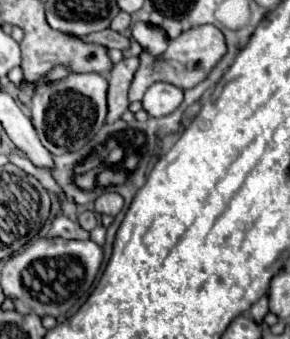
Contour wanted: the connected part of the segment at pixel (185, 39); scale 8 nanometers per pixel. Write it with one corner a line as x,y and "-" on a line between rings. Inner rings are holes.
205,24
205,26
197,26
197,28
191,28
187,32
183,32
179,36
179,42
171,42
169,46
169,52
165,52
161,58
153,58
151,54
147,52
141,52
141,64
139,64
139,70
135,72
135,78
133,78
133,84
129,88
129,102
135,102
135,100
141,100
145,90
153,84
153,82
169,82
169,84
175,84
179,88
193,88
197,86
199,82
203,82
209,72
215,68
215,64
225,56
227,52
227,44
225,44
225,36
219,28
211,26
211,24

